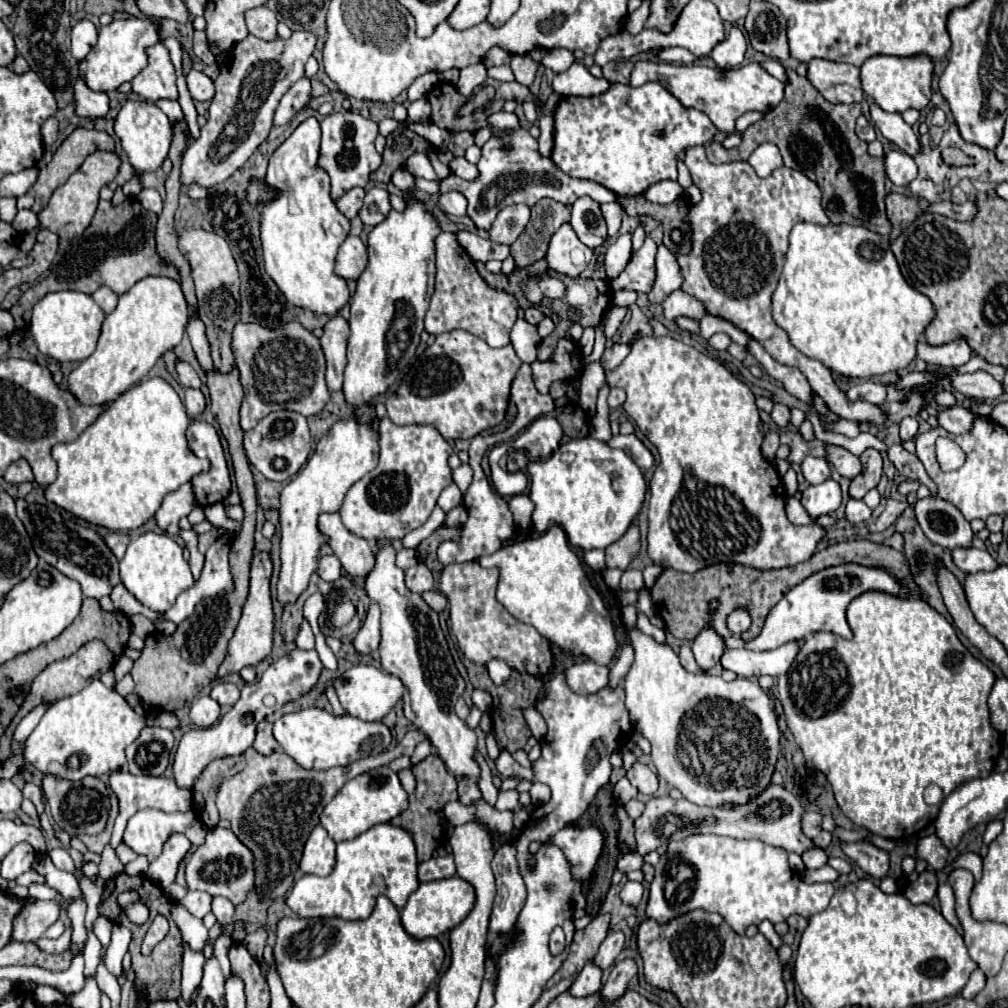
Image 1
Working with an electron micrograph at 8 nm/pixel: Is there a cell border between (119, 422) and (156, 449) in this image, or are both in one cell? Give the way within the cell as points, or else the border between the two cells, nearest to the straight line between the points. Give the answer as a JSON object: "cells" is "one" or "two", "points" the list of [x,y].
{"cells":"one","points":[[144,445]]}

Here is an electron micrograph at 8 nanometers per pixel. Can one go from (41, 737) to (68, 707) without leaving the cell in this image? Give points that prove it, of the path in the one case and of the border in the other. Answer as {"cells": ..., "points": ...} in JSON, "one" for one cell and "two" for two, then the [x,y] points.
{"cells":"one","points":[[56,723]]}

